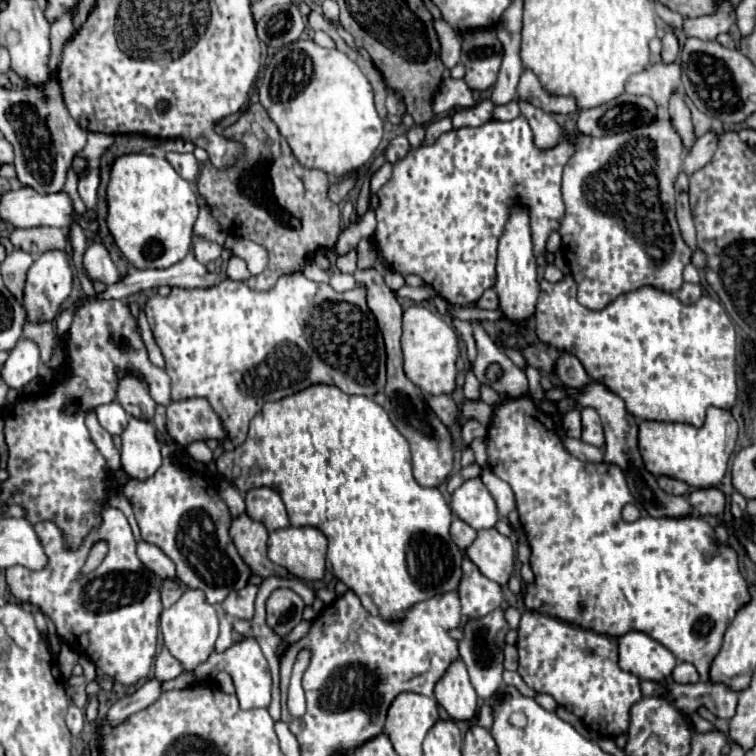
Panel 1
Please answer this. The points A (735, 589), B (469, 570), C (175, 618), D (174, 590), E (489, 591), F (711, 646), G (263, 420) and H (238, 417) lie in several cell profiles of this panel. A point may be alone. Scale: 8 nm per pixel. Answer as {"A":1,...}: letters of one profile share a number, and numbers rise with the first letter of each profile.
{"A":1,"B":2,"C":3,"D":4,"E":2,"F":1,"G":5,"H":6}

